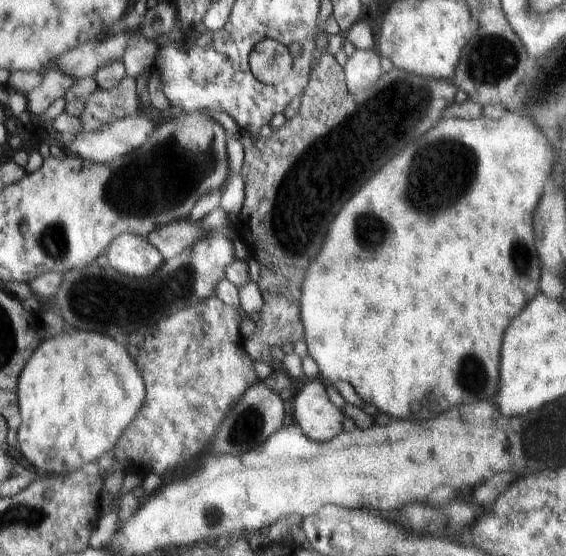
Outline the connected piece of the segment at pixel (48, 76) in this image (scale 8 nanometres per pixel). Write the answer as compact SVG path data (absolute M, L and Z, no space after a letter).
M56 64L41 74L39 86L26 95L27 110L32 114L43 114L55 98L63 98L74 84L73 77L61 72Z

